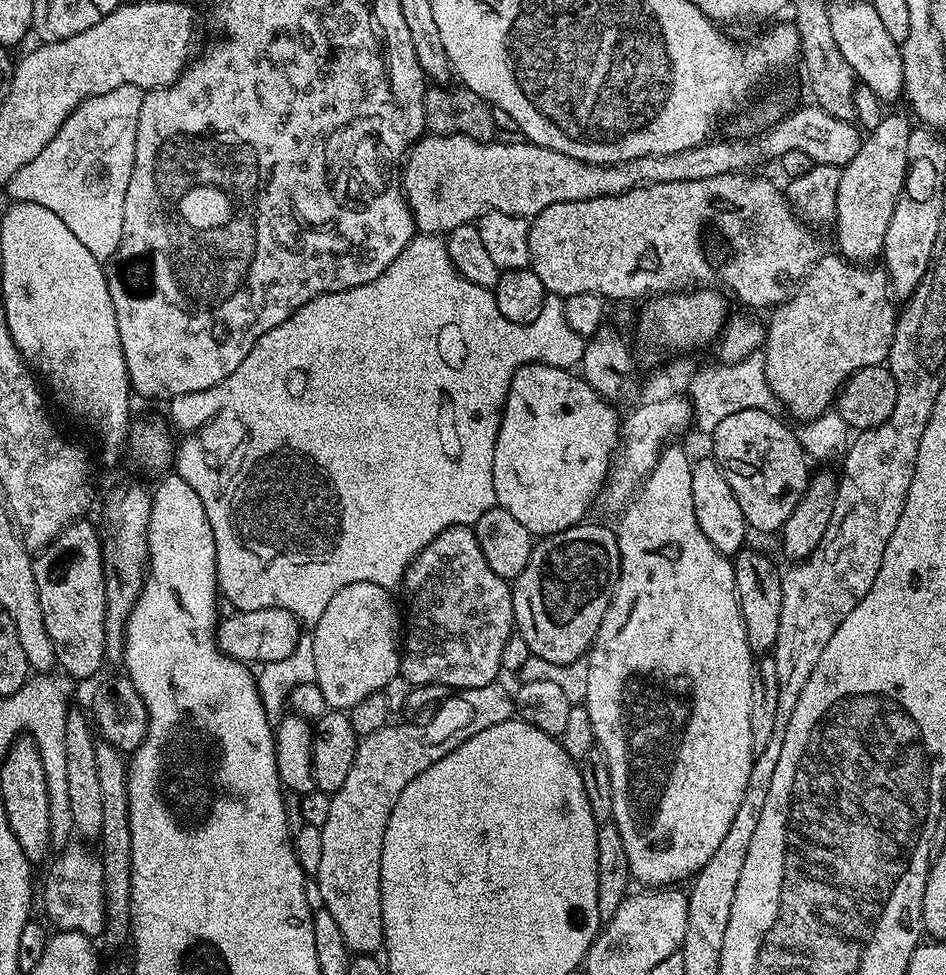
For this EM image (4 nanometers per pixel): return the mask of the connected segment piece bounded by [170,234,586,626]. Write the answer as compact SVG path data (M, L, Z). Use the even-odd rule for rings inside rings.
M416 234L402 250L402 254L398 254L398 258L394 258L394 262L390 262L388 269L377 280L362 286L347 288L341 292L322 294L318 298L306 302L306 306L302 306L294 314L290 314L290 318L286 318L286 322L274 326L274 330L266 330L266 334L262 334L262 338L258 338L258 342L254 342L254 350L250 350L250 354L246 354L246 358L242 358L242 366L238 366L238 370L234 370L234 374L230 374L230 378L226 378L210 390L202 390L189 396L175 396L170 402L170 408L172 408L170 424L178 437L174 444L174 472L175 475L181 476L186 482L190 482L194 494L198 494L198 498L202 498L202 507L206 510L206 518L210 522L210 530L214 534L216 582L219 595L223 599L225 596L233 604L231 607L238 612L262 610L263 608L281 608L282 610L290 610L290 614L294 614L301 625L313 626L319 622L322 612L329 605L334 594L337 594L338 590L342 590L344 586L349 586L352 582L372 582L389 590L395 589L395 584L397 587L403 581L404 571L408 569L413 558L423 548L430 546L430 542L434 542L434 538L438 538L438 534L442 534L442 530L457 526L475 526L478 518L482 518L482 514L486 514L486 510L497 507L496 491L494 490L494 446L500 429L500 417L504 415L504 403L508 397L510 382L514 378L514 374L527 364L548 364L551 368L572 370L579 365L584 353L585 337L579 336L574 330L570 330L564 313L564 302L565 297L563 296L545 295L542 314L538 314L538 318L534 318L532 324L510 322L498 310L496 297L489 289L462 278L462 274L456 272L456 267L450 262L447 243L439 235Z

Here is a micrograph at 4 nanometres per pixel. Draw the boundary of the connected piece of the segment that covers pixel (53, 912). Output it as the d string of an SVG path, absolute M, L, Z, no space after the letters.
M80 842L68 844L64 853L53 862L44 876L44 912L62 932L81 932L84 936L99 937L104 931L104 868L95 851L87 852Z

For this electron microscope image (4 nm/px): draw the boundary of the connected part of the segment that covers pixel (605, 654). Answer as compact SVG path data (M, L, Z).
M676 446L664 448L656 459L656 465L636 489L636 495L629 500L628 507L619 513L620 525L615 525L614 531L620 551L620 581L612 595L612 604L602 618L596 641L588 650L588 677L584 680L582 700L582 707L590 714L590 726L594 726L596 748L603 752L606 766L610 766L610 787L614 789L611 823L615 824L618 834L622 834L632 880L656 884L652 886L679 885L679 880L687 881L695 877L696 873L702 870L702 866L710 862L714 850L718 850L722 838L726 838L726 830L730 830L734 814L738 814L738 806L746 790L746 778L750 778L754 759L750 738L754 653L746 642L746 626L742 622L736 597L736 569L729 557L710 546L706 534L702 534L702 529L698 527L698 518L694 518L694 490L690 490L693 461L688 460L682 449L672 447Z

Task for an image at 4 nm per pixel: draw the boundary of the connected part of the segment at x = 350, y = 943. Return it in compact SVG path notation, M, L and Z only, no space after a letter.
M503 683L487 684L477 688L466 688L449 695L435 709L436 717L423 722L389 723L388 727L374 734L363 737L354 754L346 780L340 789L332 793L330 815L326 818L326 826L320 828L322 836L322 862L314 875L316 888L320 891L323 911L338 922L338 930L342 930L342 938L346 938L349 953L358 956L371 956L379 953L384 947L384 931L382 930L382 898L380 897L380 867L382 866L382 842L386 834L386 826L390 822L390 814L406 786L422 774L438 758L446 758L450 750L462 746L466 738L474 738L478 730L486 730L486 726L498 726L498 722L506 722L514 716L514 696L507 692Z

